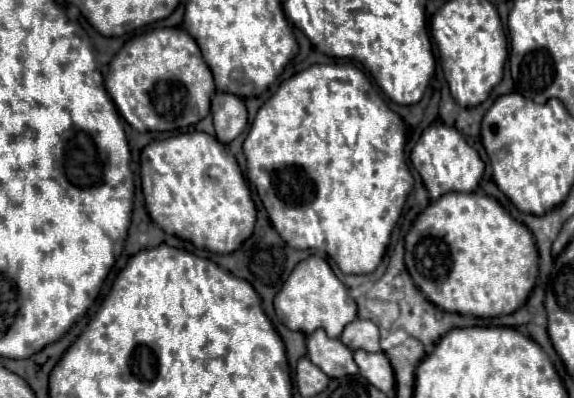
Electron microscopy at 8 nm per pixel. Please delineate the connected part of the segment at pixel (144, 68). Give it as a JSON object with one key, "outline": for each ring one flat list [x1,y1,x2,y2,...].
{"outline":[[162,27,136,35,112,59,106,91,120,115,138,131,176,131,198,123,210,113,212,73,194,37,182,27]]}

